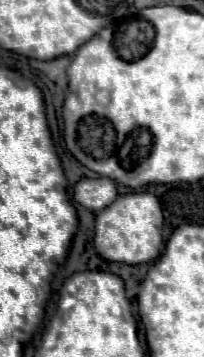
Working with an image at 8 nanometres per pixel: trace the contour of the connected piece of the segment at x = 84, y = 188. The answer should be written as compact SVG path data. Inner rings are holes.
M82 178L74 186L74 200L92 212L110 206L116 200L116 184L110 178Z

